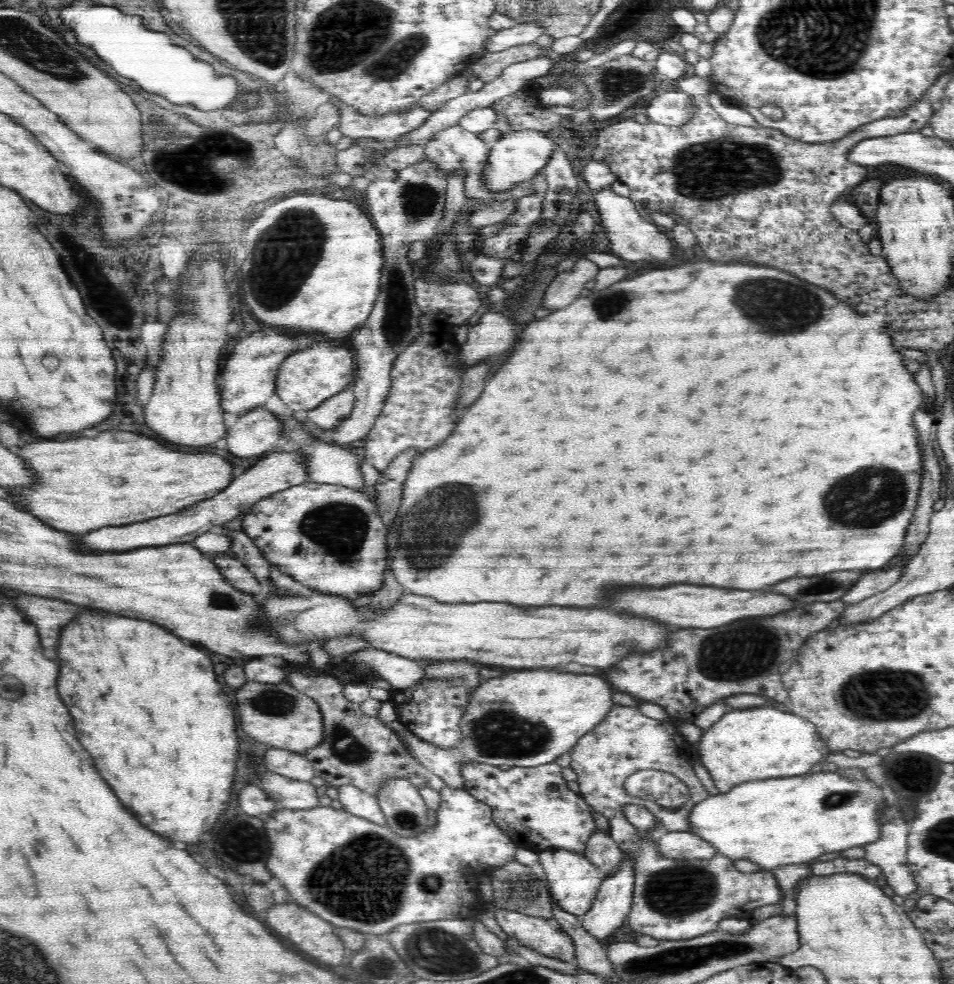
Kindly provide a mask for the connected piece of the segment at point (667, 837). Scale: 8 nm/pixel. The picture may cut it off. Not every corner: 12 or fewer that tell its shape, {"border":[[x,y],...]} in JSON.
{"border":[[694,831],[657,841],[670,859],[709,859],[716,848]]}

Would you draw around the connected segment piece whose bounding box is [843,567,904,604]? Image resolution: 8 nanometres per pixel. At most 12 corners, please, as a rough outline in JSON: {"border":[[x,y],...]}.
{"border":[[904,567],[874,569],[843,600],[854,604],[886,590]]}

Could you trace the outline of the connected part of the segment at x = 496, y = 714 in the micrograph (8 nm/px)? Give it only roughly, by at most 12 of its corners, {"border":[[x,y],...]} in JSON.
{"border":[[509,670],[473,688],[464,740],[402,730],[420,764],[462,789],[468,762],[554,762],[608,716],[601,675]]}

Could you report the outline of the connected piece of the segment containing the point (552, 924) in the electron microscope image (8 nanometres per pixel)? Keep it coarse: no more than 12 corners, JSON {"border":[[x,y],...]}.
{"border":[[502,908],[508,938],[550,958],[575,962],[574,943],[556,919]]}

